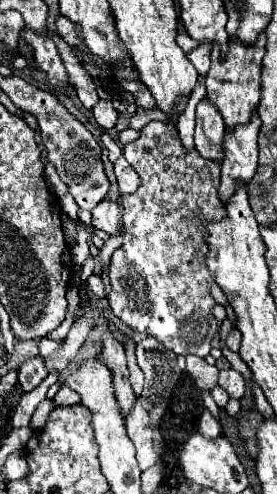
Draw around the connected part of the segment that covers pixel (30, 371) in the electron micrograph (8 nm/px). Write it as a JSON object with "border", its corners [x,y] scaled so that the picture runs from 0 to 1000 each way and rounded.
{"border":[[[123,721],[123,725],[94,729],[65,745],[65,769],[72,769],[72,781],[79,781],[87,794],[130,785],[166,761],[173,761],[173,753],[166,753],[166,741],[152,737],[152,725],[144,721]]]}

